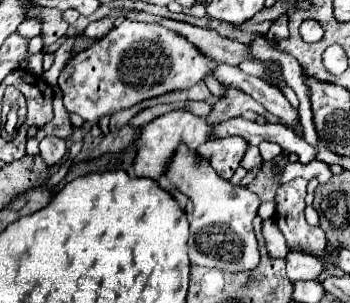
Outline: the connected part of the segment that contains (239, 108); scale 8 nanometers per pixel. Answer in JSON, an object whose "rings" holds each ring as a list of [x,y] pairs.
{"rings":[[[229,88],[227,94],[215,102],[211,114],[205,120],[209,122],[209,126],[217,126],[217,124],[249,110],[264,116],[268,123],[280,123],[276,116],[270,114],[261,104],[257,104],[257,100],[253,100],[251,96],[247,96],[243,92],[237,92],[235,88]]]}

